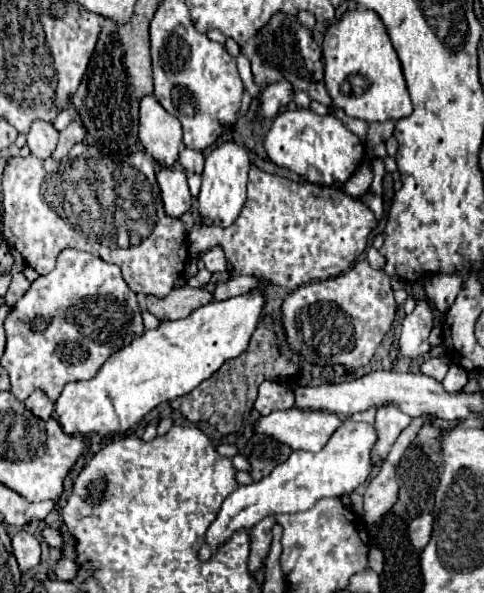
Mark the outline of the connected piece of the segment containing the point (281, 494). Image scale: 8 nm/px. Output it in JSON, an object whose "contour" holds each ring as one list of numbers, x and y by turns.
{"contour":[[344,418,340,428,332,434,328,444,320,452,306,452,306,450,294,450,290,458,282,464,278,464,266,478,260,482,252,482,248,486,238,486,220,506,220,512,216,520,210,524,206,532,206,540,202,548,198,550,198,558,202,562,208,562,216,550,230,540,230,536,238,530,250,530,254,528,262,518,272,514,292,514,312,508,320,498,326,496,344,496,354,492,360,484,366,482,372,462,370,462,370,450,376,442,374,426,364,422,352,422,350,418]]}

